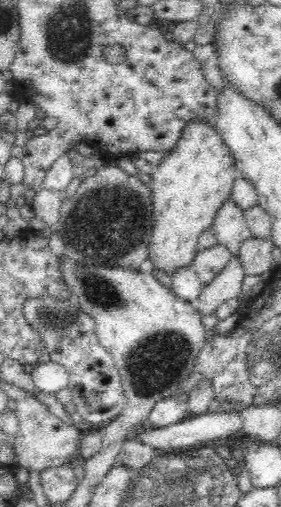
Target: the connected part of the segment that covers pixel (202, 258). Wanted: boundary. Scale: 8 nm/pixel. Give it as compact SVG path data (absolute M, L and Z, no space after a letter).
M218 243L205 250L197 250L190 266L205 286L224 269L232 256L225 245Z

